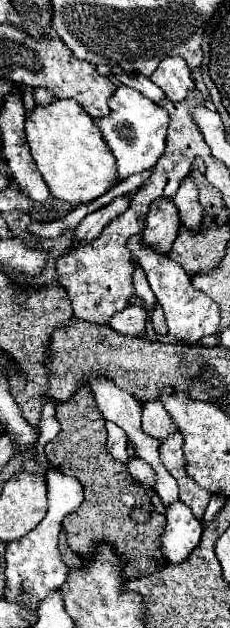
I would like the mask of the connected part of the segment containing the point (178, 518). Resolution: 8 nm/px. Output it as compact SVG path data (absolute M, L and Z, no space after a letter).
M173 502L165 506L167 526L161 536L161 552L171 564L183 562L199 544L201 522L183 502Z

